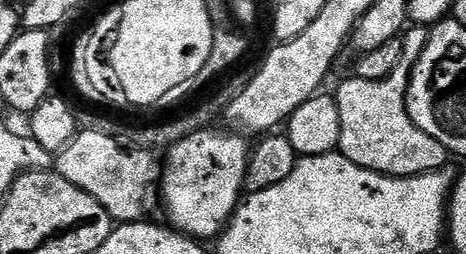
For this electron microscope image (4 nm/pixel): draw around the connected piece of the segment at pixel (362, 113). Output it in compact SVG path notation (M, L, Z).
M414 25L405 32L401 40L402 56L400 65L380 81L364 81L349 77L336 90L340 109L340 141L338 151L356 165L369 171L378 171L382 175L393 175L400 179L409 179L412 175L427 175L429 171L440 171L447 166L448 152L440 141L428 137L412 121L406 108L406 90L410 84L410 74L414 72L420 53L430 40L431 28L426 25Z

